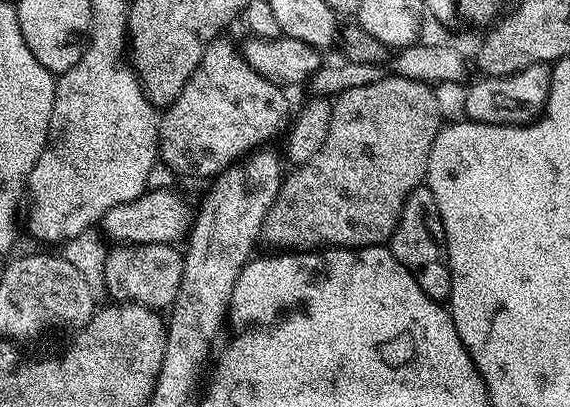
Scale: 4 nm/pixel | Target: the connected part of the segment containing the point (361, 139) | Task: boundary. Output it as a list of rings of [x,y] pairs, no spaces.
[[[389,73],[371,85],[347,89],[332,100],[331,129],[323,149],[282,178],[281,188],[265,218],[264,242],[293,253],[318,249],[356,249],[388,244],[401,220],[407,197],[425,183],[427,157],[443,126],[441,103],[432,86]]]

